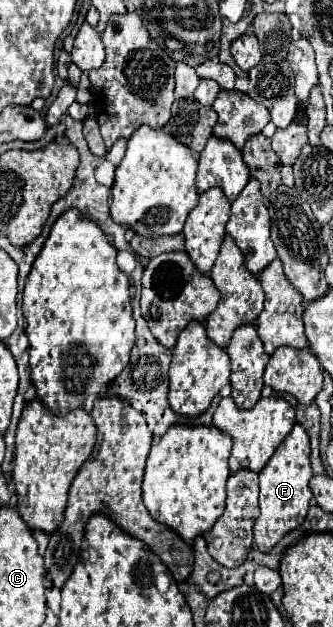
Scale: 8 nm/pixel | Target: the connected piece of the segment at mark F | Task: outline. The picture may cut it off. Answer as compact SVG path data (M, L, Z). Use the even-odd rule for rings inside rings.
M296 423L260 471L260 517L254 523L254 547L270 551L288 531L296 529L304 521L312 501L312 491L308 487L310 477L310 439L304 427Z

